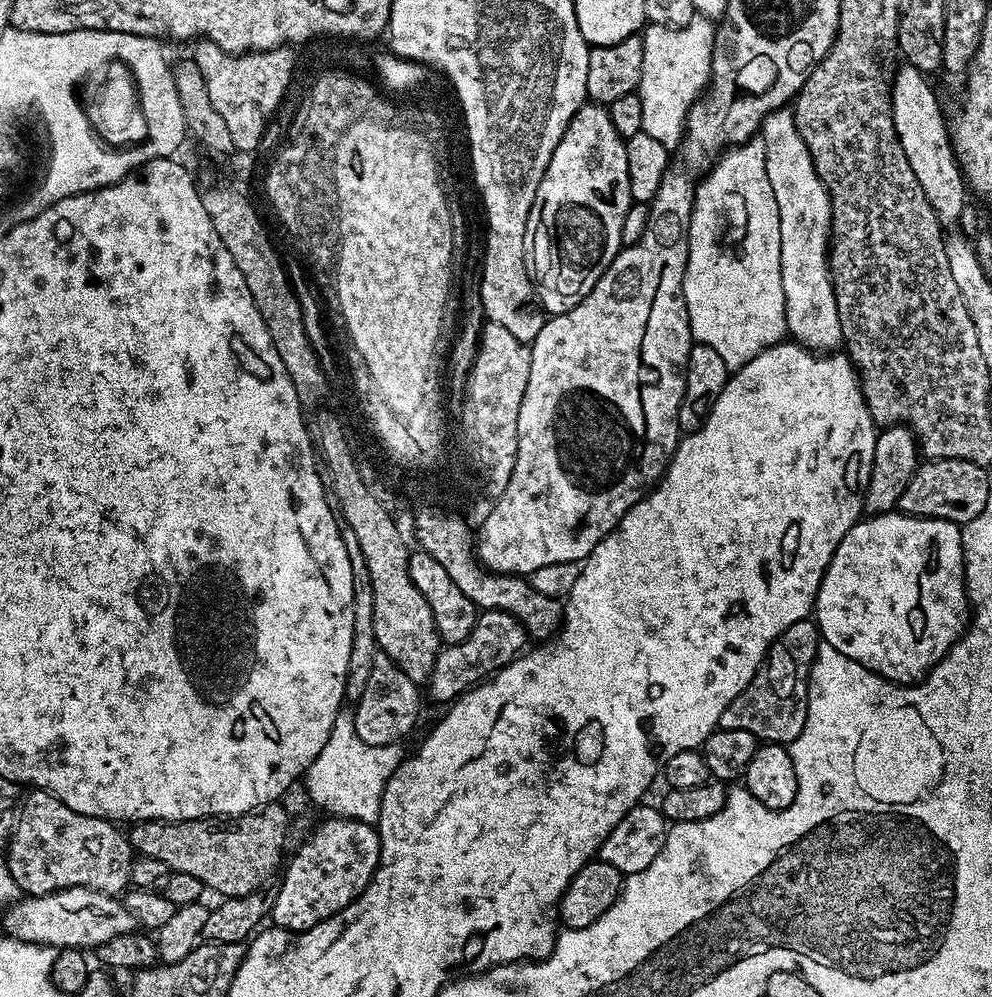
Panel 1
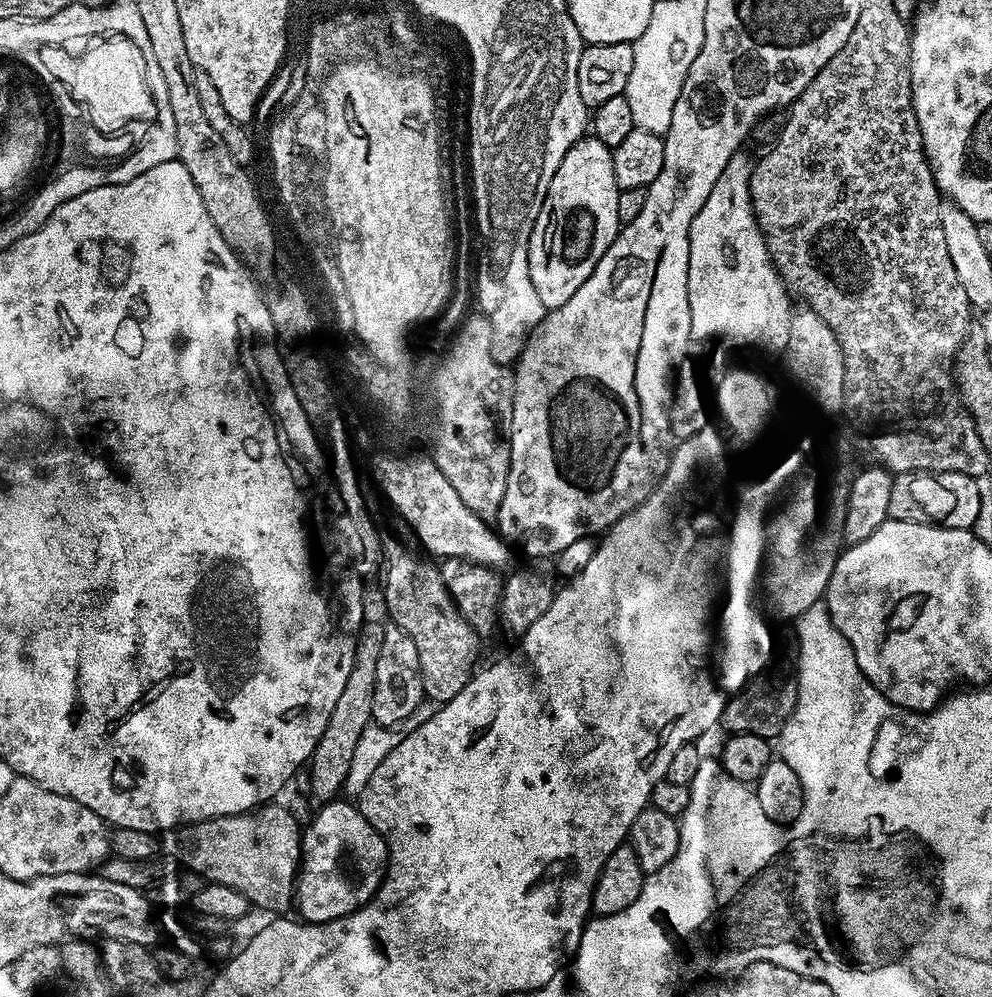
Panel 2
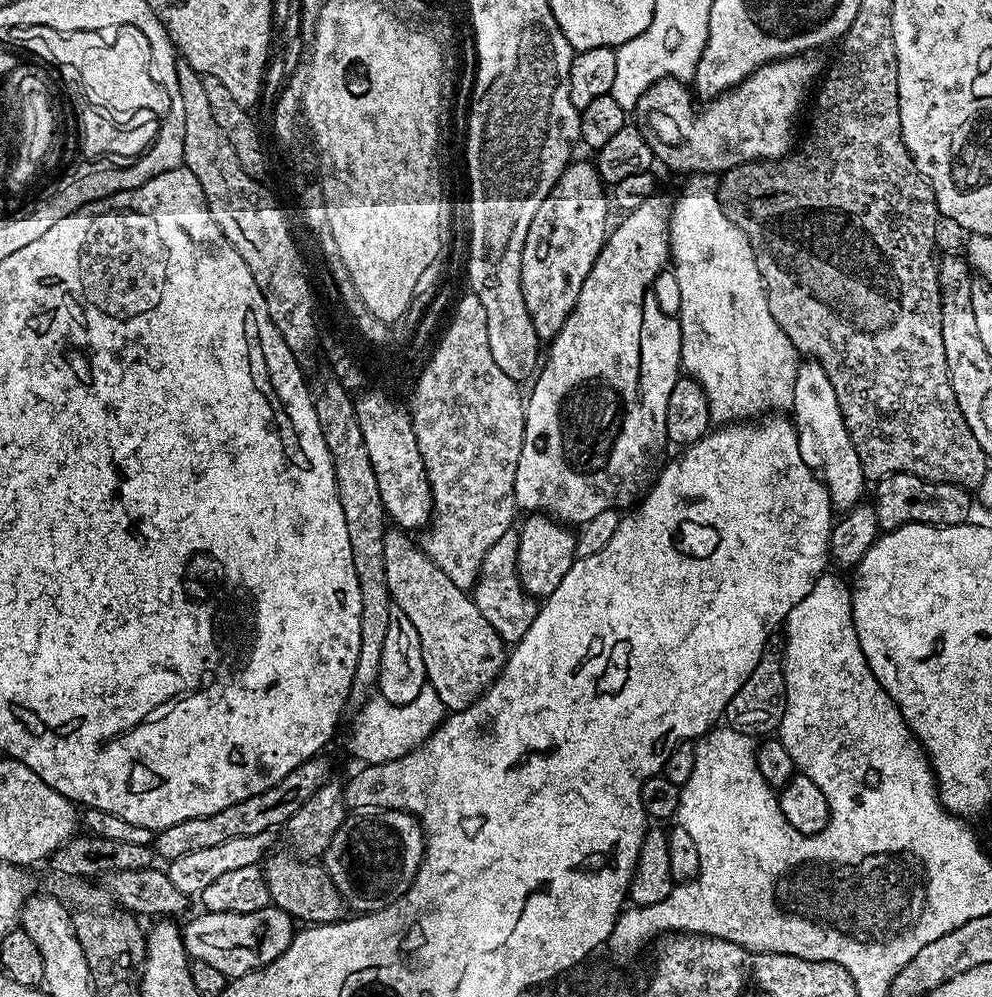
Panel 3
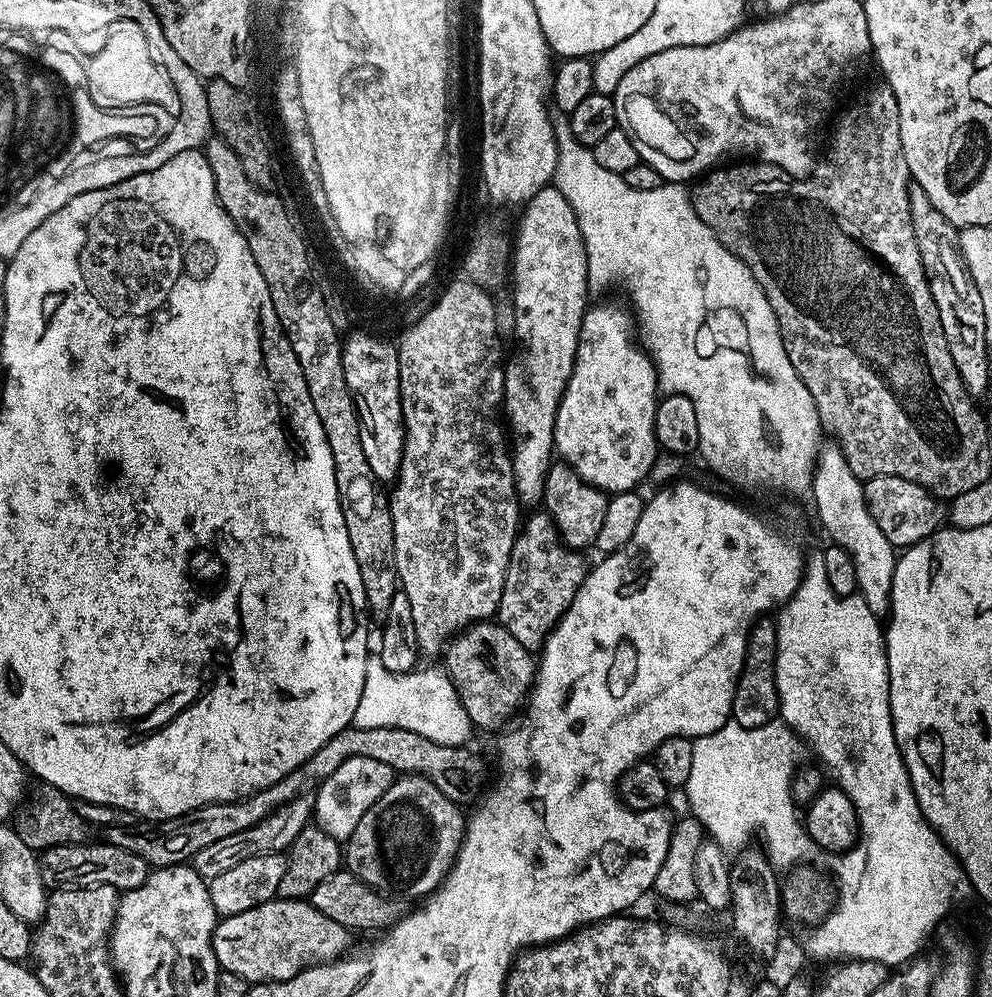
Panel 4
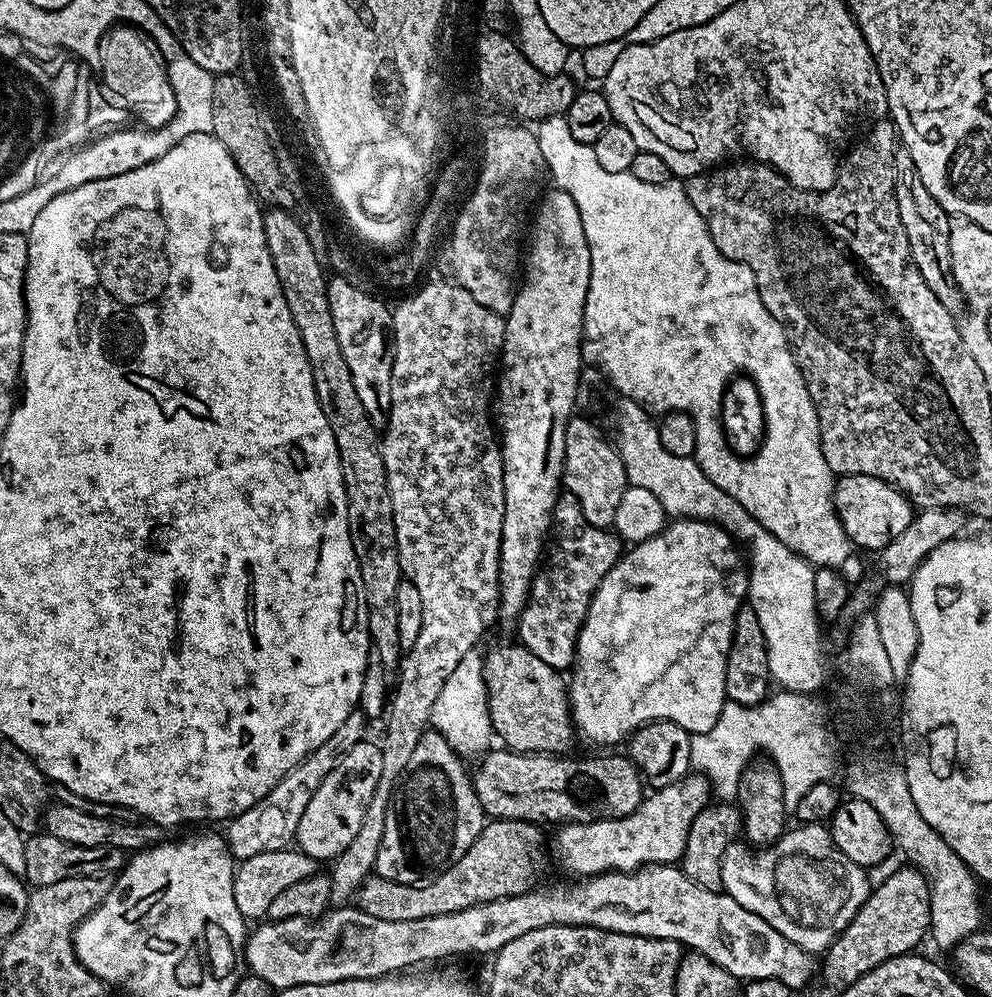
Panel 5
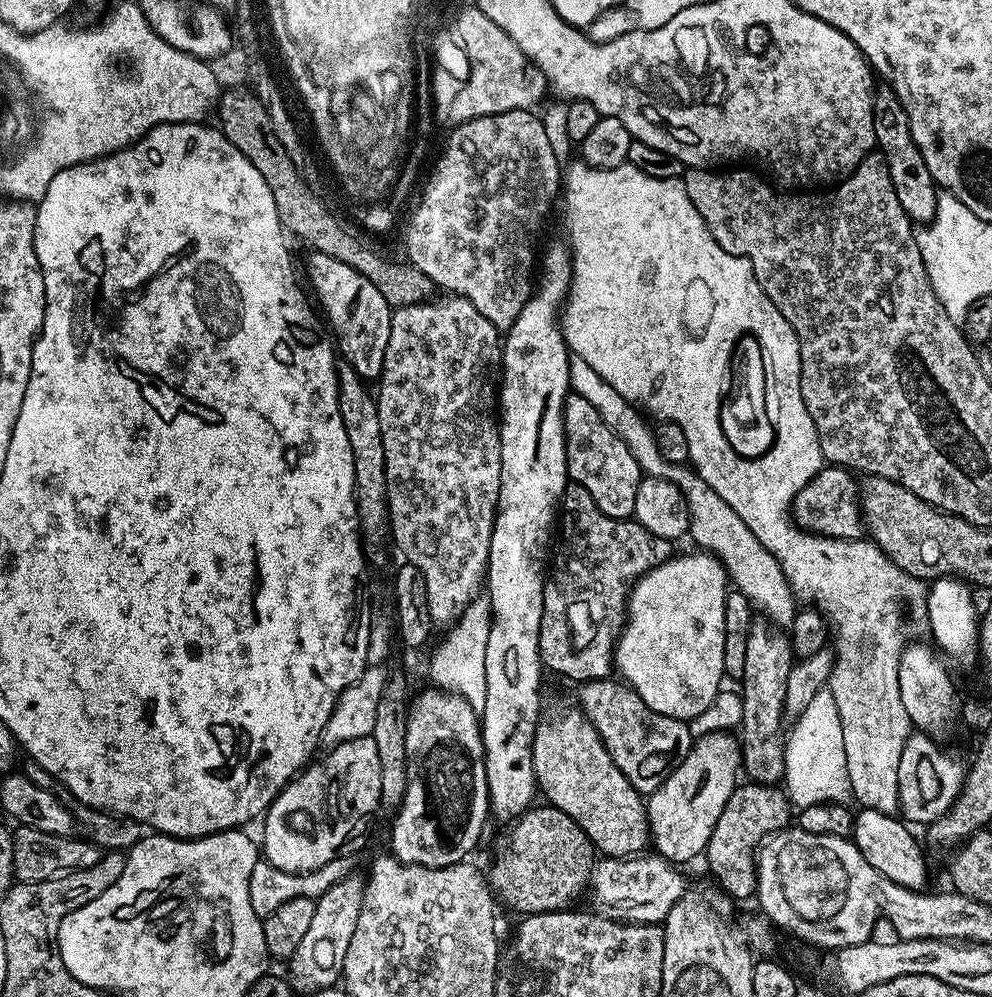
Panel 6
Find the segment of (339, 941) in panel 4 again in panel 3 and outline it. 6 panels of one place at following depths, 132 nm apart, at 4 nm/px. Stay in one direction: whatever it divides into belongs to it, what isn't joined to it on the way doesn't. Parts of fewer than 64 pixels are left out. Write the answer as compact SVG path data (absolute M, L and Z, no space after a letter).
M271 904L262 910L250 912L200 912L181 929L184 949L189 957L202 960L217 968L228 979L269 965L280 957L295 936L292 916Z

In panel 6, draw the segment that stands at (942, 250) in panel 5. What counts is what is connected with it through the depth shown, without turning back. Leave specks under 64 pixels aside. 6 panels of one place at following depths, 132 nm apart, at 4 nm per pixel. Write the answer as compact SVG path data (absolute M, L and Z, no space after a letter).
M887 86L877 87L873 91L872 109L876 148L884 156L884 164L890 170L894 194L898 194L898 202L902 202L902 210L906 210L909 220L920 226L927 225L936 213L938 185L926 166L926 158L922 158L922 150L918 150L910 134L910 118L906 118L906 110L902 110L902 102L898 102L894 90Z

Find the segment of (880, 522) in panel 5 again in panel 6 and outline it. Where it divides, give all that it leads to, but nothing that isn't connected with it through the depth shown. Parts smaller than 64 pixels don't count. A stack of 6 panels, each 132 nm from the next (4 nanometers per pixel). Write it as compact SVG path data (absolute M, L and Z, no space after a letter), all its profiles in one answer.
M824 466L802 486L792 501L791 513L799 528L805 528L816 536L829 536L835 540L858 540L865 535L864 513L860 510L858 484L849 469Z

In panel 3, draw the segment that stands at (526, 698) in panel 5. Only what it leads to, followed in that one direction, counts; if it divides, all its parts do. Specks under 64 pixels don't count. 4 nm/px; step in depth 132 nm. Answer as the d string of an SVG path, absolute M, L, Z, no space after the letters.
M384 533L386 582L393 605L414 622L422 642L422 662L427 687L432 688L449 713L469 708L500 676L506 659L502 637L482 618L478 606L465 589L454 586L446 574L419 547L412 548L405 533Z

